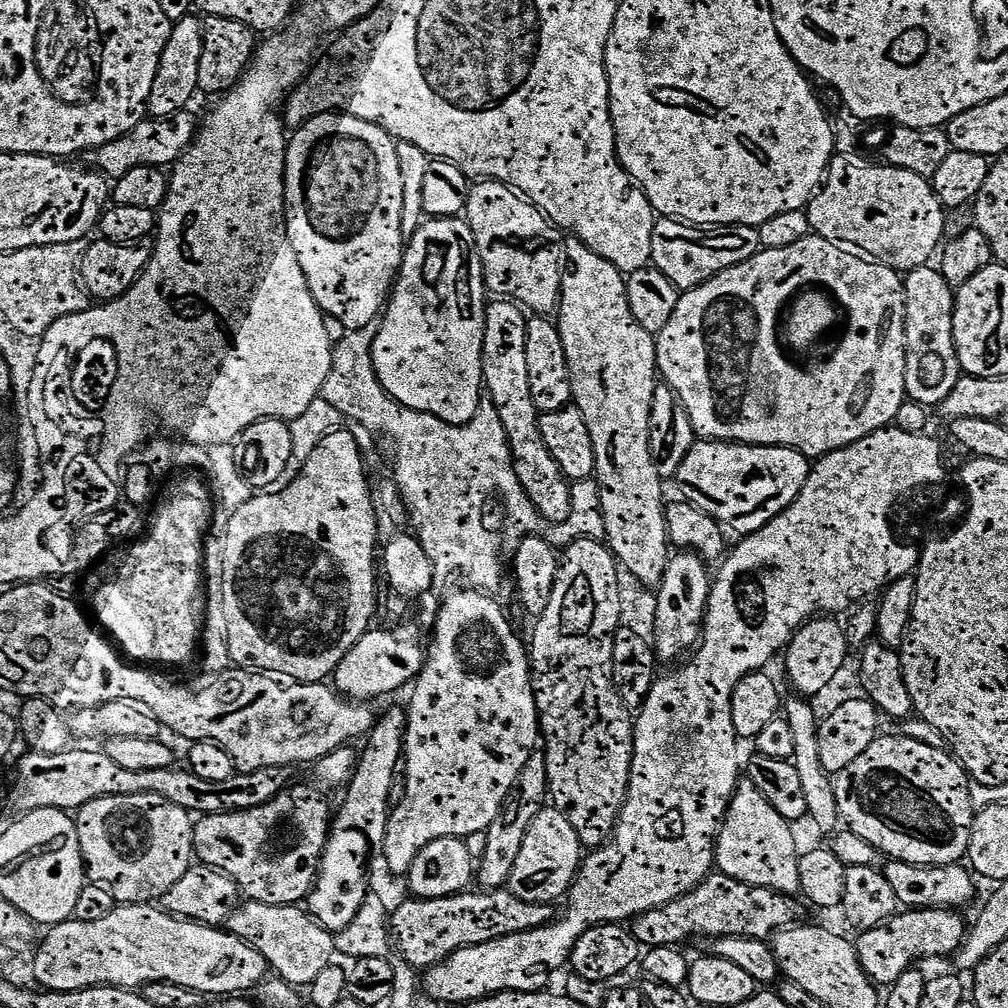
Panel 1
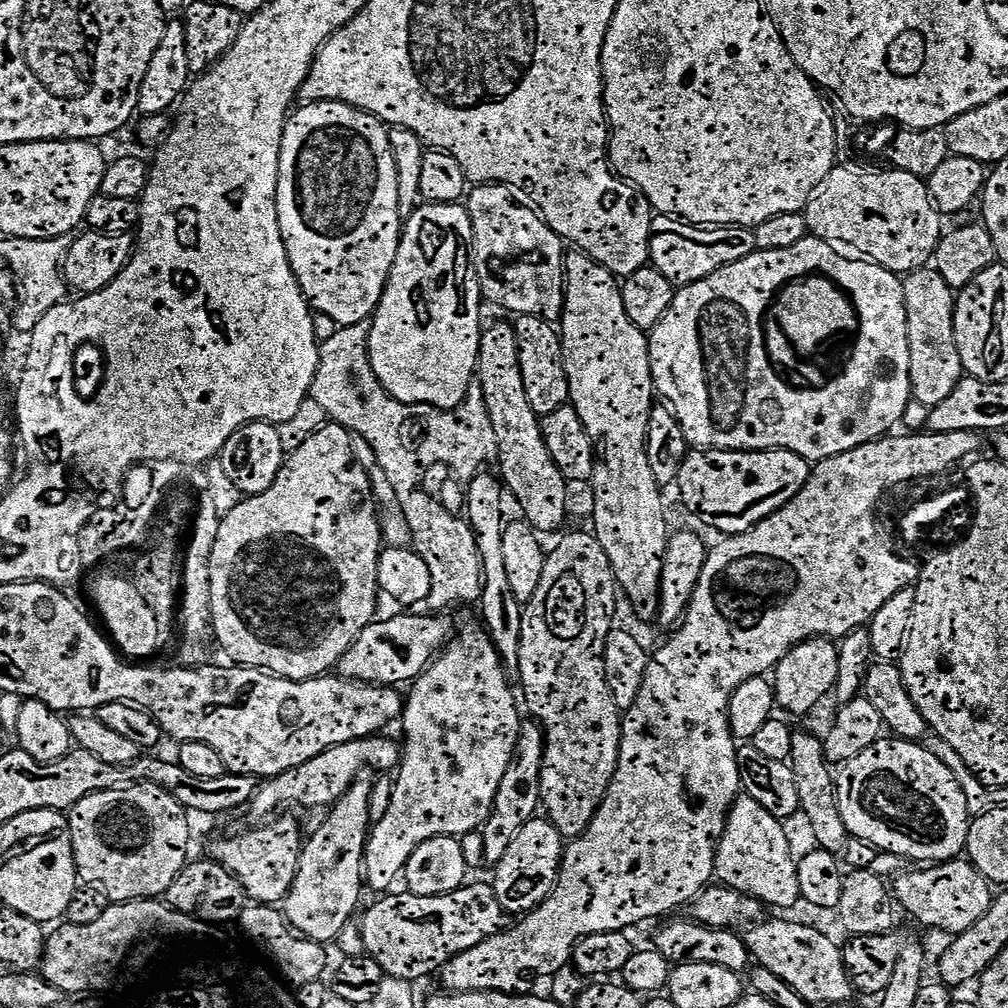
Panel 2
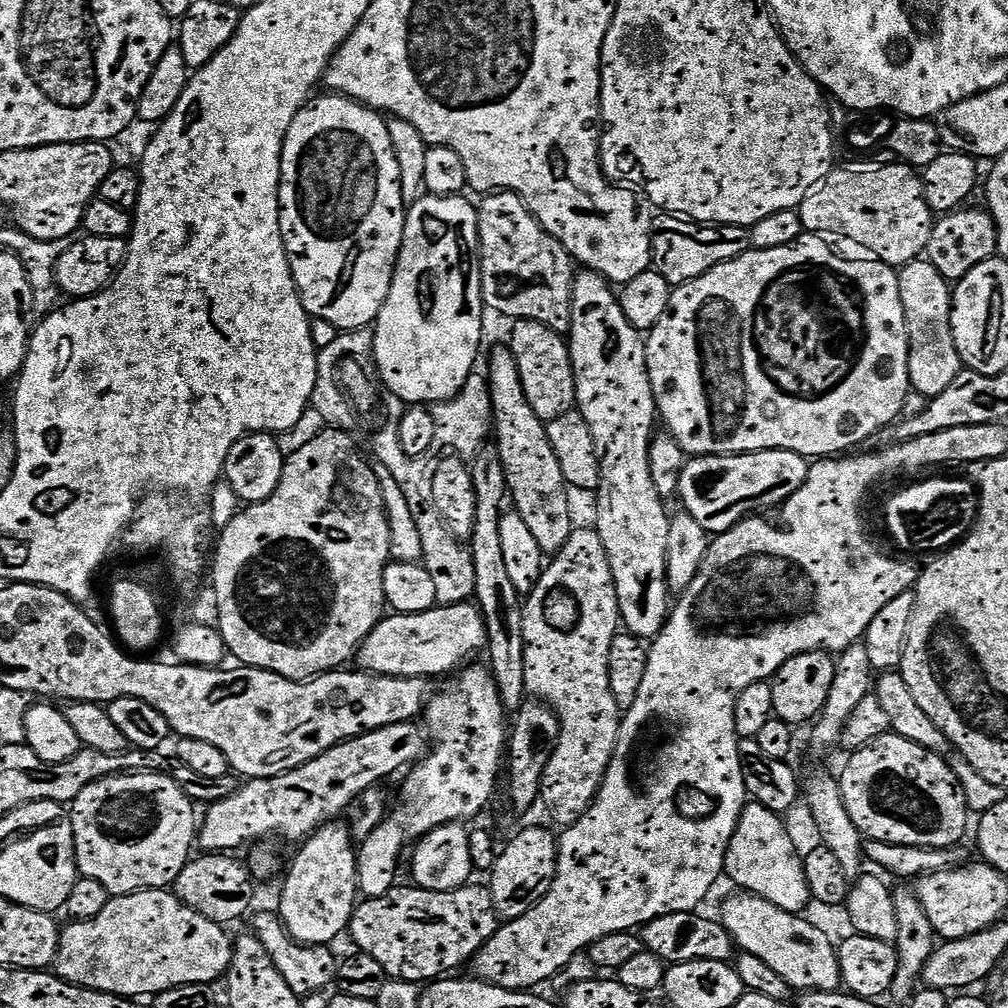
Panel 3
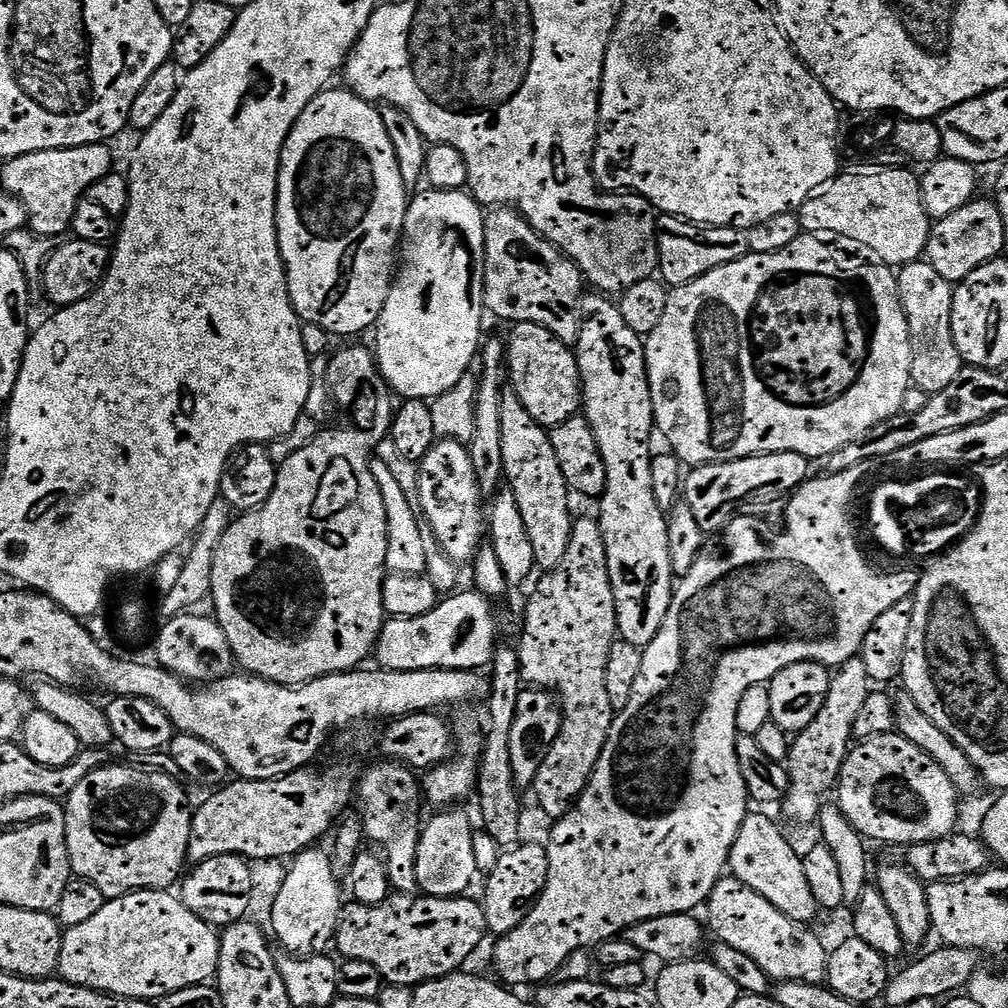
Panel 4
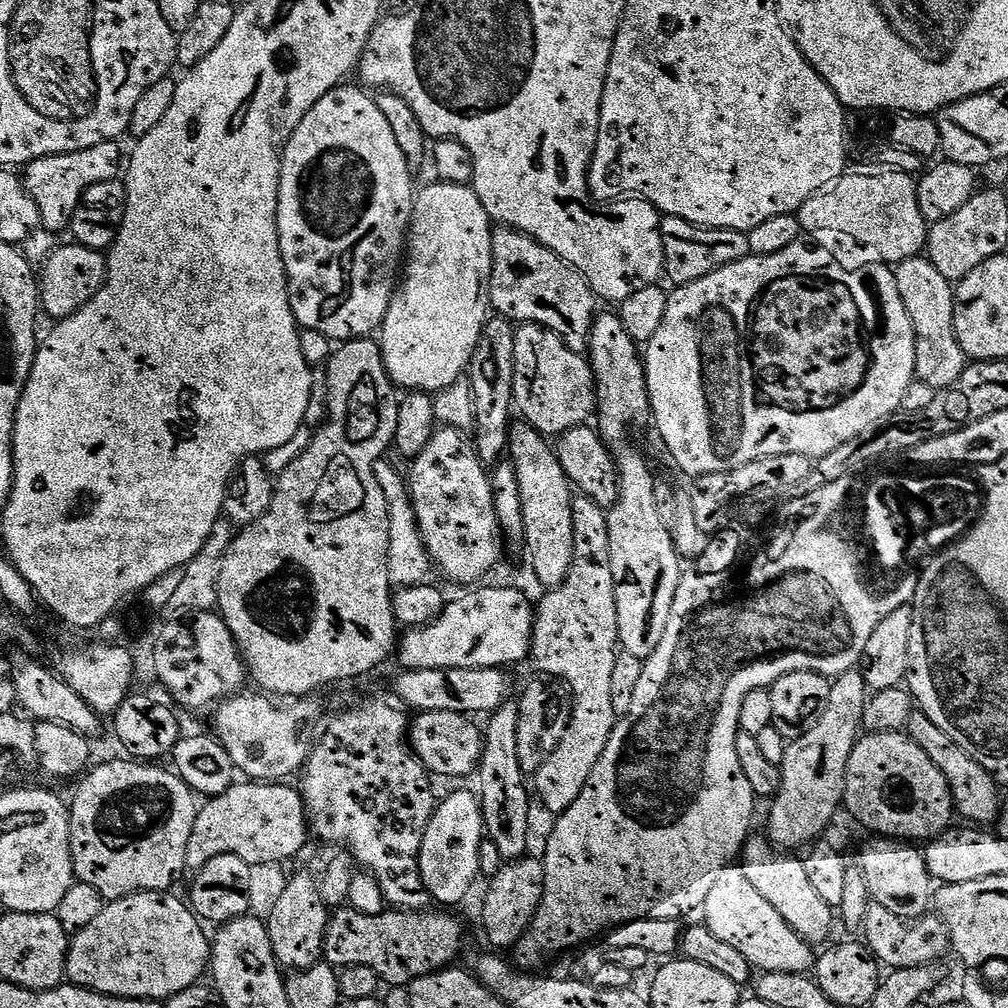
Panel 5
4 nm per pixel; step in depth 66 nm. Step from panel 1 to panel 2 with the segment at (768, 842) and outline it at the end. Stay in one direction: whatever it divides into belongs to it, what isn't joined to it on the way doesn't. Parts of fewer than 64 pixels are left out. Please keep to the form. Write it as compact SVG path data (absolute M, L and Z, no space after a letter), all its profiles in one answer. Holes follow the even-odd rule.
M737 796L724 821L724 837L716 849L715 879L725 888L732 888L752 896L765 905L776 908L792 908L801 903L797 857L792 857L792 844L788 841L785 825L766 806L758 806L754 798Z

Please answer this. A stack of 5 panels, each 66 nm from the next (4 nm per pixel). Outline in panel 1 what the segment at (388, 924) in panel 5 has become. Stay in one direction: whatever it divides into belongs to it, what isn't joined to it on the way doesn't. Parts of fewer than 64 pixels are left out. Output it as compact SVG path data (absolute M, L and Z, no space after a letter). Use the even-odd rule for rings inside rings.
M465 890L455 896L443 896L433 900L408 898L405 904L397 906L390 916L390 936L394 941L394 948L398 951L399 959L404 960L417 970L427 970L432 965L445 960L463 948L468 949L475 944L490 942L498 938L506 938L510 934L522 934L526 930L541 928L543 924L553 919L553 909L546 904L531 904L514 898L514 894L507 890Z

